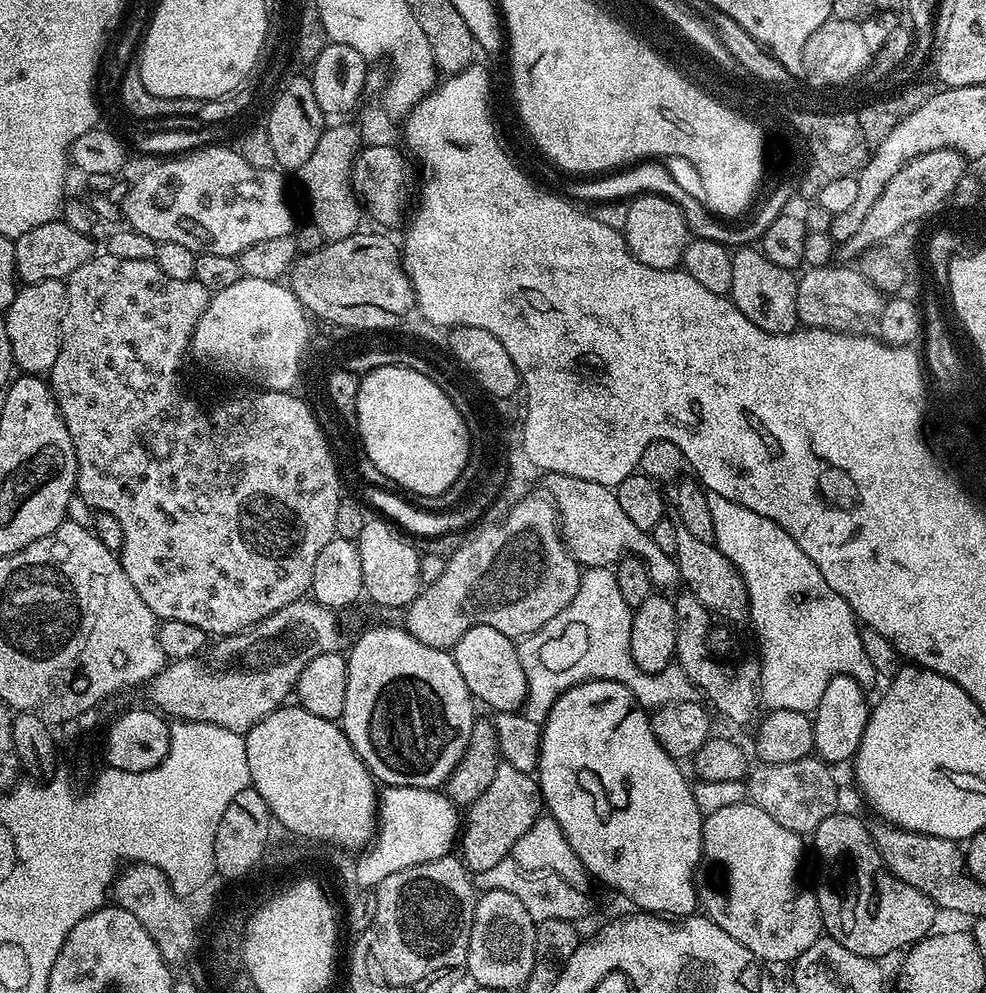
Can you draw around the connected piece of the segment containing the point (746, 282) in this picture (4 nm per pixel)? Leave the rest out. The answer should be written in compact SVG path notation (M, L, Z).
M740 246L732 252L734 282L730 299L732 303L762 330L777 336L798 328L798 294L796 293L797 277L789 269L770 262L766 254L756 246Z

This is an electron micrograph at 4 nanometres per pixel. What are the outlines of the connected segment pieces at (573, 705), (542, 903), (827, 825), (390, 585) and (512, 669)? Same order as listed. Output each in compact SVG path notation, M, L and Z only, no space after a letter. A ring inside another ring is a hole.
M587 680L582 682L578 686L574 686L570 690L566 690L561 696L554 702L554 706L550 710L547 720L542 725L542 731L540 734L540 764L538 767L538 783L540 785L540 794L544 797L544 808L547 815L552 816L558 822L558 826L561 827L561 832L565 836L566 841L570 842L570 846L574 848L574 853L578 854L581 858L582 864L585 870L588 872L589 877L593 881L601 880L608 888L613 888L616 892L621 892L626 899L632 903L637 909L650 912L653 914L659 914L665 918L683 918L685 916L691 916L697 911L698 908L698 888L694 883L694 873L697 871L700 862L700 851L702 850L702 834L700 833L704 828L704 816L698 810L698 802L694 802L694 794L692 793L692 784L690 780L684 777L684 772L681 765L670 754L666 754L666 750L658 742L658 738L654 738L654 730L652 729L652 722L649 713L638 703L634 698L634 694L626 686L622 686L616 680Z
M511 858L498 862L498 866L490 866L490 870L475 873L474 883L477 889L484 892L506 890L506 894L514 894L514 898L518 898L518 902L522 902L522 906L530 910L530 918L537 922L550 918L581 922L592 912L592 900L587 891L574 889L556 873L520 869L518 862Z
M837 810L830 818L826 818L826 822L822 822L822 826L818 826L810 836L810 844L812 840L813 846L820 851L820 881L817 882L816 888L814 887L814 895L816 905L820 911L820 922L823 931L842 946L846 946L846 950L854 950L854 954L881 958L880 956L888 956L891 952L898 951L897 953L899 953L901 950L907 950L919 942L919 940L923 940L925 936L929 935L929 933L937 927L937 925L935 926L936 915L938 915L937 906L926 894L922 894L922 891L916 890L913 886L907 885L906 882L900 881L899 878L887 868L883 862L883 858L879 856L879 852L875 848L875 843L869 832L869 825L867 823L864 825L858 817L851 816L850 813L844 811L845 810Z
M384 518L368 519L362 534L355 541L358 554L362 554L364 596L372 599L376 604L381 604L384 608L404 610L409 604L413 604L422 591L418 574L421 549L416 549L411 544L413 541L395 523Z
M470 626L450 651L462 678L466 678L466 686L481 705L492 708L493 713L523 709L528 683L526 672L522 670L520 649L513 637L502 634L502 630L494 630L494 626Z

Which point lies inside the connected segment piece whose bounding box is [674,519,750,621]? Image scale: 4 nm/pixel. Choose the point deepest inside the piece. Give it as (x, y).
(705, 571)

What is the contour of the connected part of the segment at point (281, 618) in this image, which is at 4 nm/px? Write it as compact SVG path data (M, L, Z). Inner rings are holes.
M296 600L238 634L219 637L196 656L165 663L164 669L146 685L148 696L152 699L151 707L168 718L210 722L226 730L247 733L259 720L281 707L287 701L284 700L287 696L289 699L293 695L302 670L306 670L306 666L310 666L318 654L341 651L340 620L336 616L339 615L333 609L322 606L317 600Z

